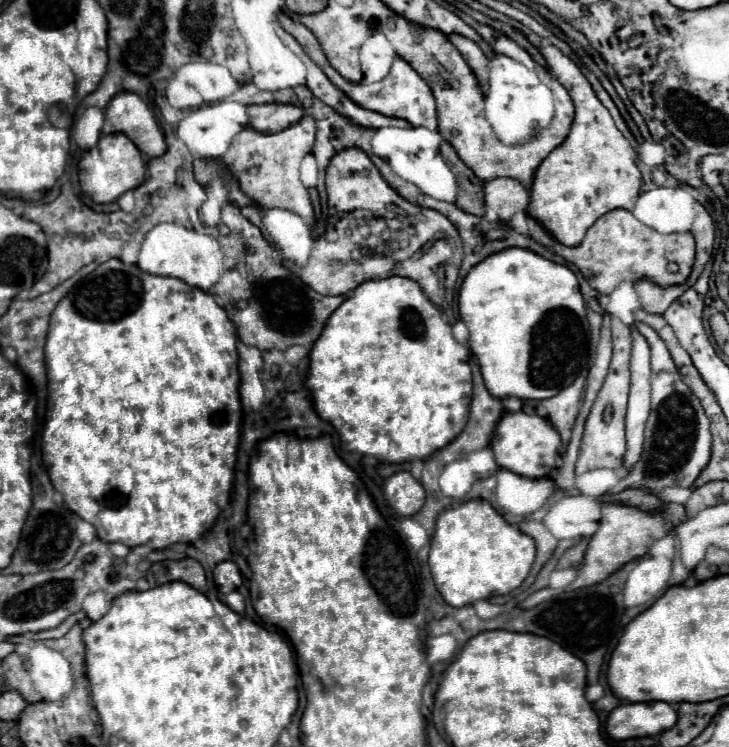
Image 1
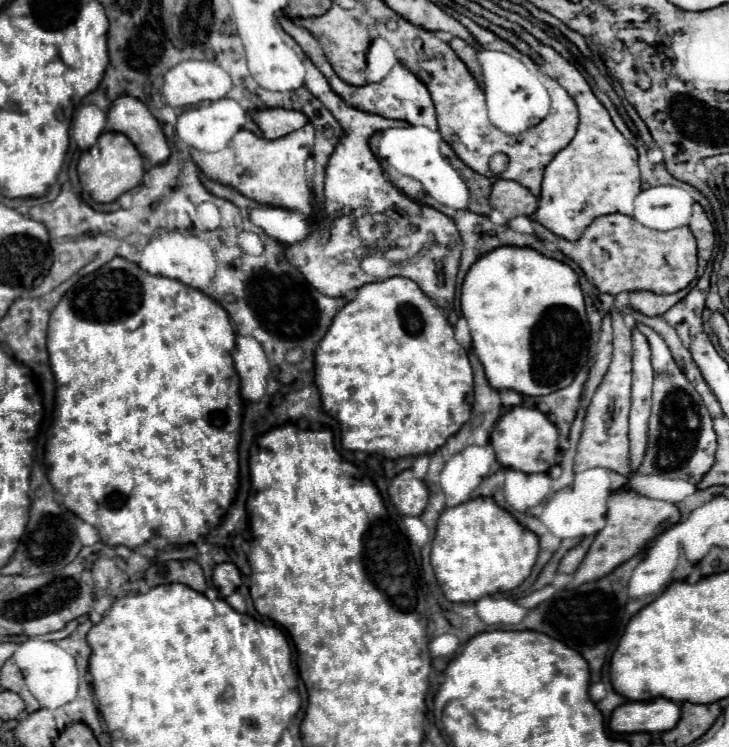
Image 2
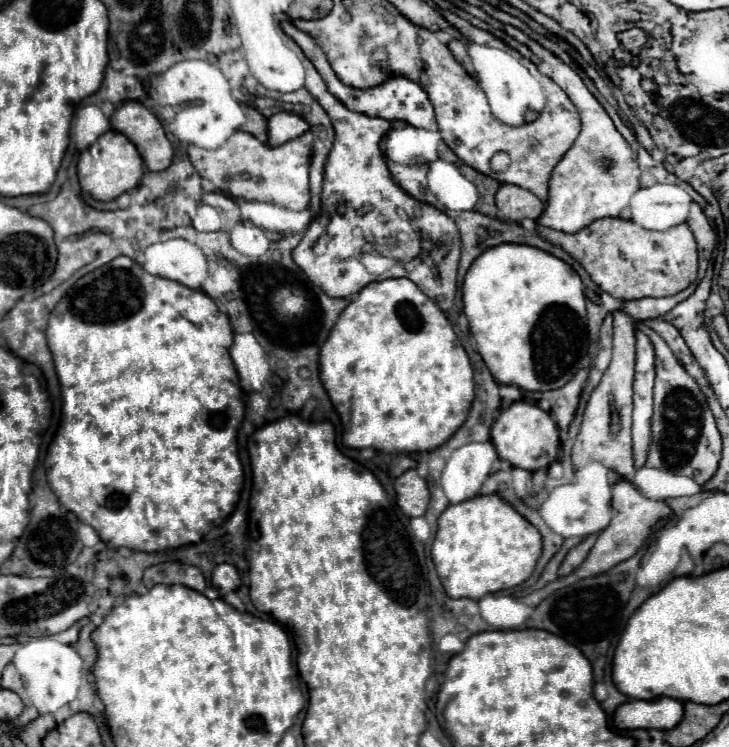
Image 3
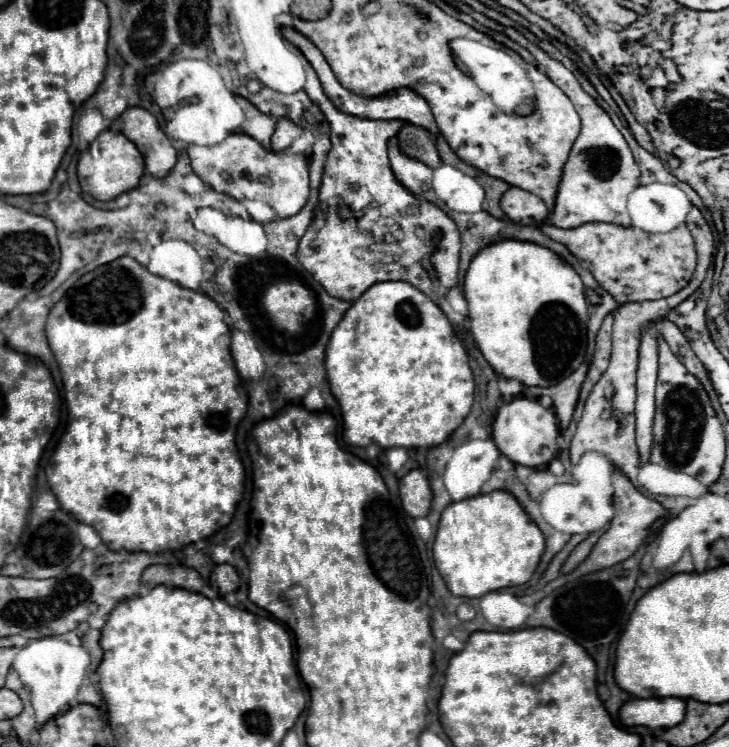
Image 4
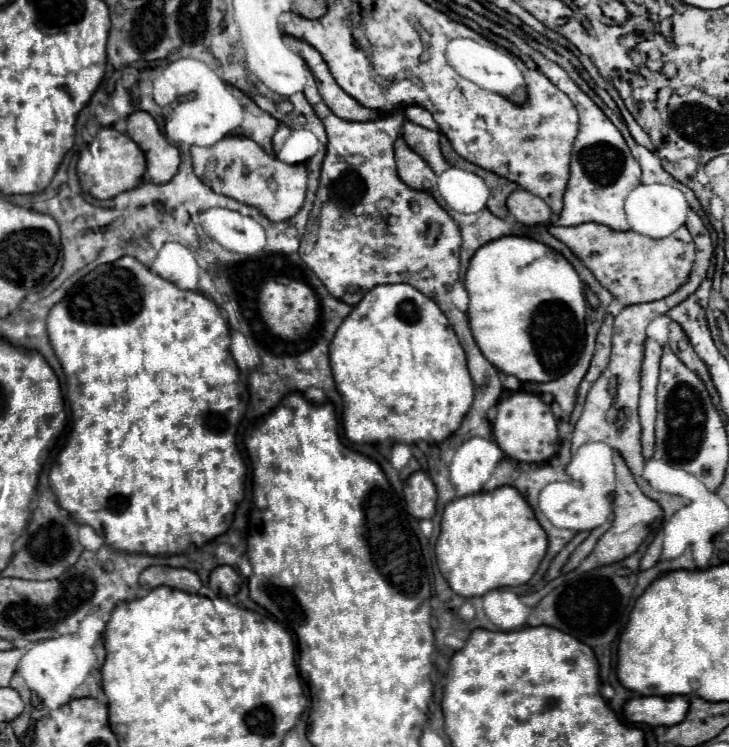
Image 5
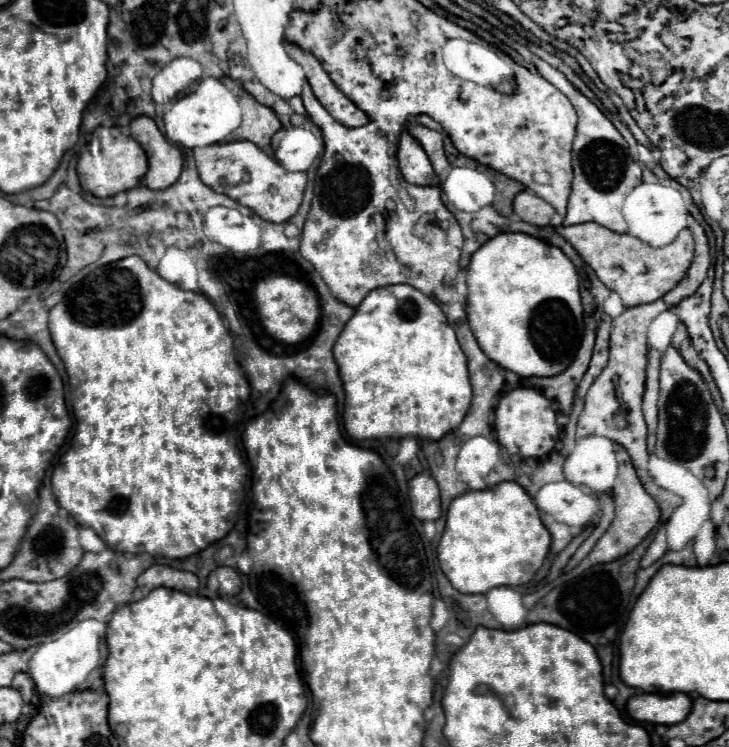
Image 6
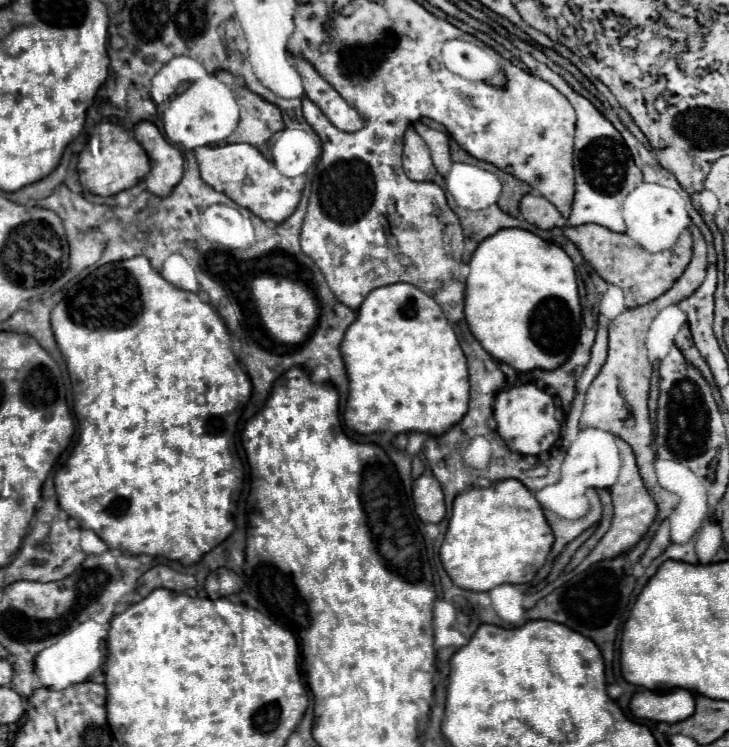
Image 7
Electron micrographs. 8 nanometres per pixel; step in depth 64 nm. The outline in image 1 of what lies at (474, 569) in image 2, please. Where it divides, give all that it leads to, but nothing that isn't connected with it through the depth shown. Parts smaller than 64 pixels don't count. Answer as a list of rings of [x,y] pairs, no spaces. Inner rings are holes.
[[[468,500],[444,510],[430,542],[430,572],[444,602],[462,608],[476,600],[502,596],[518,588],[530,572],[536,546],[530,536],[508,524],[486,500]]]

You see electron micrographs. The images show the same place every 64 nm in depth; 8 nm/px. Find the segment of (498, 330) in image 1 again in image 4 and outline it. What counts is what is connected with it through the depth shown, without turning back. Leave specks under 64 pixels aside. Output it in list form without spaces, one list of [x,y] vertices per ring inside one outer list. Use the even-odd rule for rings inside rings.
[[[502,240],[480,250],[464,278],[470,332],[492,370],[524,386],[552,386],[568,378],[586,356],[588,306],[576,270],[552,250]]]

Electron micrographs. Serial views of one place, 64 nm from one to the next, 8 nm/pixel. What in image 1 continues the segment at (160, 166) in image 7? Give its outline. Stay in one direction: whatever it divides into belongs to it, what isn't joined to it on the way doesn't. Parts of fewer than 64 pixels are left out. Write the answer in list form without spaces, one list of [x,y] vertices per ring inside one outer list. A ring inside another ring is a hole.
[[[134,92],[116,94],[104,110],[104,128],[102,134],[122,132],[126,134],[140,152],[150,158],[162,156],[166,152],[164,134],[160,132],[154,114]]]

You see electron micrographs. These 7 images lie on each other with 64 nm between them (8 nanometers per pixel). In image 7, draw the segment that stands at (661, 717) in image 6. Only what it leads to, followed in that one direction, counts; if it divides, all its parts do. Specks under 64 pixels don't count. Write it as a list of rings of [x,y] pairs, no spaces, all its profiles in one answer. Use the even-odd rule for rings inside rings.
[[[682,688],[668,692],[636,692],[630,700],[630,712],[636,718],[676,724],[694,712],[694,694]]]

